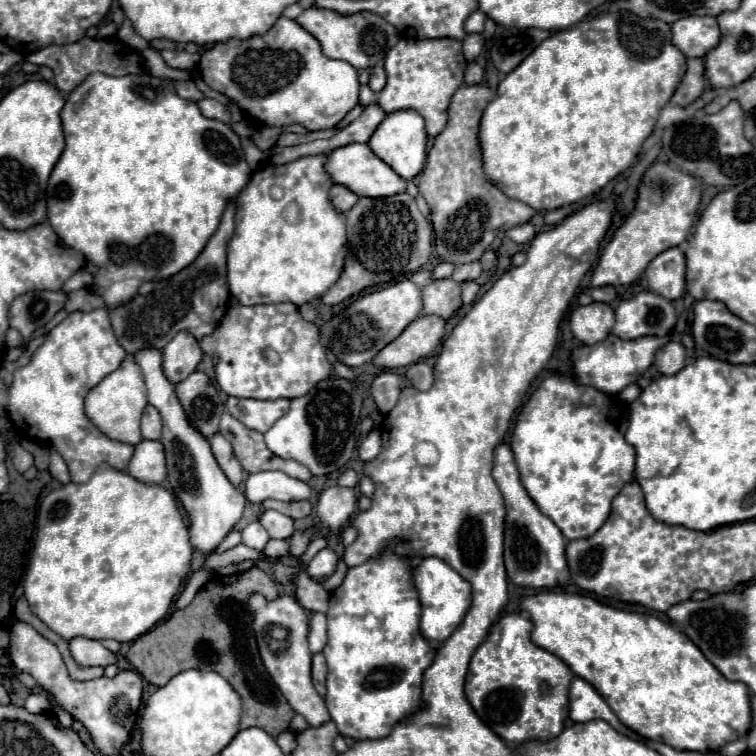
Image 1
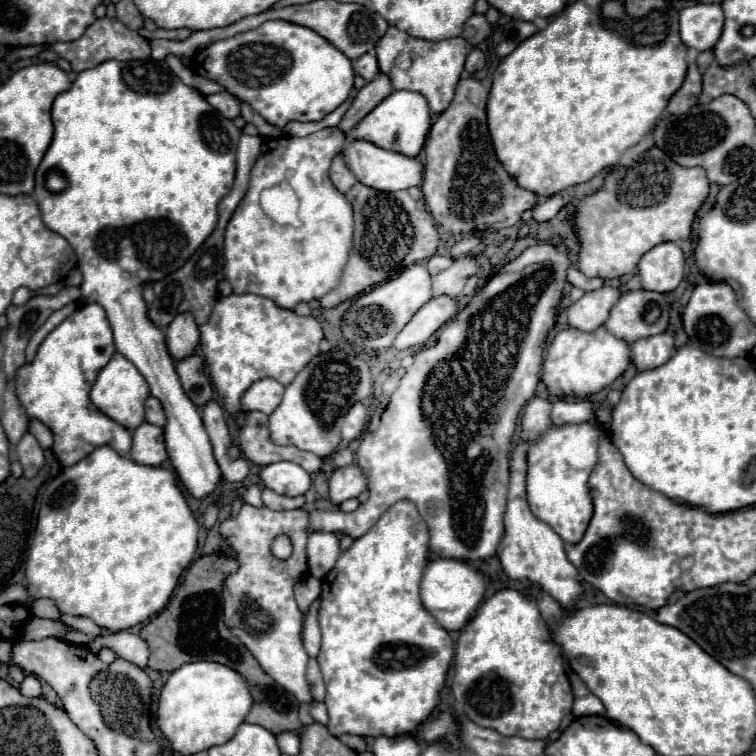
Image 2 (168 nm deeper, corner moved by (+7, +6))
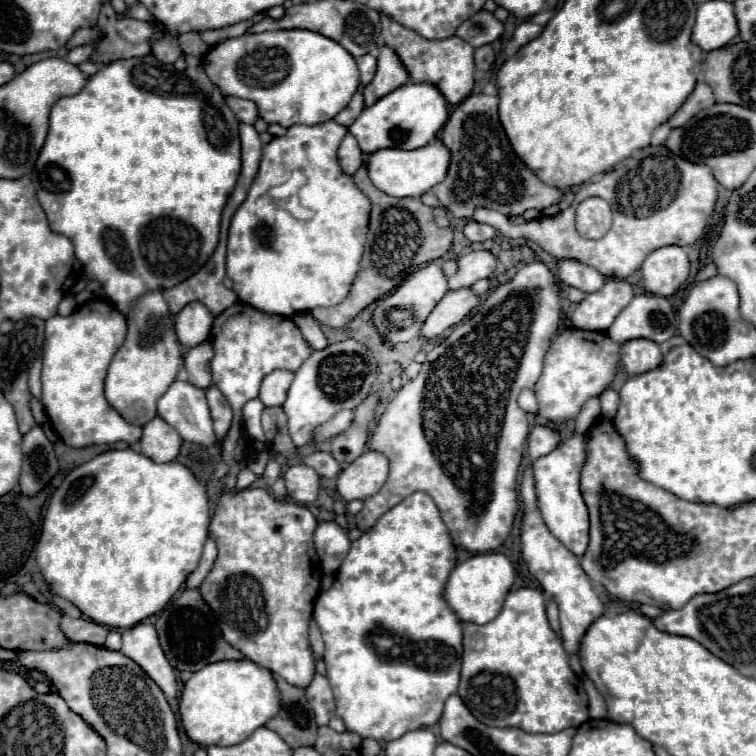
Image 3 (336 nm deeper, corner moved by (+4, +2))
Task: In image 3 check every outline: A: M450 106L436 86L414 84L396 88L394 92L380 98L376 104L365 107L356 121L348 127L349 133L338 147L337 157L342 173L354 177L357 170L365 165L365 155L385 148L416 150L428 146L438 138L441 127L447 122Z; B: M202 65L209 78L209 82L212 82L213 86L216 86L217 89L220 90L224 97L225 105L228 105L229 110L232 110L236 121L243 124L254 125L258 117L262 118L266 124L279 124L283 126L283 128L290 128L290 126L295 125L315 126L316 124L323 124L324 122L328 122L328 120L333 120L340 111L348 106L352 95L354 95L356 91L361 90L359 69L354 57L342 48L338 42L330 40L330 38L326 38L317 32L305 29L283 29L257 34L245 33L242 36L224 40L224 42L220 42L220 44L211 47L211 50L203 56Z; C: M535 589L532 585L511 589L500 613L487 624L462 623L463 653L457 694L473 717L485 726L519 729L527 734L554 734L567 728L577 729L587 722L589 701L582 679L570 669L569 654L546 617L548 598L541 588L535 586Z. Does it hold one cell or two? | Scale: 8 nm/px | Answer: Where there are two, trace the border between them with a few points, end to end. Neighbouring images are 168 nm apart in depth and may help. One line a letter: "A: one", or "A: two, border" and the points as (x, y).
A: two, border (348, 133), (352, 135), (359, 148), (365, 154)
B: two, border (224, 97), (226, 95), (233, 95), (249, 99), (255, 105), (259, 116)
C: one

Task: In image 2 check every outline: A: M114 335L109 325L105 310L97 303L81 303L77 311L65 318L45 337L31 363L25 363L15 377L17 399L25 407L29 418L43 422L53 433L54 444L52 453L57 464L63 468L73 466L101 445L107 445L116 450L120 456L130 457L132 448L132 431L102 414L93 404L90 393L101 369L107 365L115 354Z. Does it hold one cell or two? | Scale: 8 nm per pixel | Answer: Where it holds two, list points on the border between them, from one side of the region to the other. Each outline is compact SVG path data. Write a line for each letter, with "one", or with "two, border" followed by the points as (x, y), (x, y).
A: one

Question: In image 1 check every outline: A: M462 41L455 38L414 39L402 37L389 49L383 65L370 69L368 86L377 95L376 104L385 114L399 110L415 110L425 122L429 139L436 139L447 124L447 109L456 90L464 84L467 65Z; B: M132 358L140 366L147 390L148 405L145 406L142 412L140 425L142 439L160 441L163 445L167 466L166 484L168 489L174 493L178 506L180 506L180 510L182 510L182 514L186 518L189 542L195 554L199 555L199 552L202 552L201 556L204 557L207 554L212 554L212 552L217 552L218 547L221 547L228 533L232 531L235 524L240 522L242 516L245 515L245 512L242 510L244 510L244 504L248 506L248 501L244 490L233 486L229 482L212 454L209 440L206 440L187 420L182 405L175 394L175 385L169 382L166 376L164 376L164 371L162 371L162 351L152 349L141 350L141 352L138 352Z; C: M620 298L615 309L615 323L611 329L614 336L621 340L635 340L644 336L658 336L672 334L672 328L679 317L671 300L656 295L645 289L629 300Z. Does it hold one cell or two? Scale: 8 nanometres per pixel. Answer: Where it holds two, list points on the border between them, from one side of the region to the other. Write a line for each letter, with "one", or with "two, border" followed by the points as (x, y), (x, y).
A: two, border (383, 65), (386, 82), (383, 88), (376, 94)
B: two, border (148, 405), (151, 405), (159, 414), (162, 424), (160, 440)
C: one

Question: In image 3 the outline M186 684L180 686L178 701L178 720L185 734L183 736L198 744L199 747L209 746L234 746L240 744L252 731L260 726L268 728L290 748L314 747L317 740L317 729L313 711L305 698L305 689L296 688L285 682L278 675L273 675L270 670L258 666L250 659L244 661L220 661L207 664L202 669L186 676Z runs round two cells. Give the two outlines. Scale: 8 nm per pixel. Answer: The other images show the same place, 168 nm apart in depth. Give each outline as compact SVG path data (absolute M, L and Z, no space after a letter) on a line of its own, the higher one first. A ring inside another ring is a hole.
M250 659L213 662L186 678L188 680L184 686L181 684L177 697L178 720L185 732L183 736L199 747L240 744L256 728L265 726L281 704L273 673Z
M273 675L273 681L276 681L281 704L277 714L265 722L265 728L276 732L292 749L314 747L319 726L305 698L305 689L288 684L278 675Z

